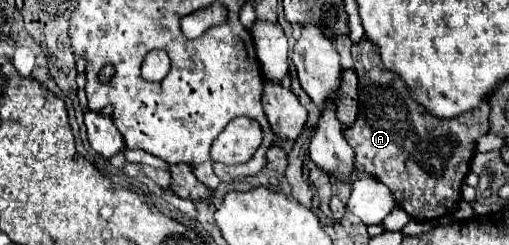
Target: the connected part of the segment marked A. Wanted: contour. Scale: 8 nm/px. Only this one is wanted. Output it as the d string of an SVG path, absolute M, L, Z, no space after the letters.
M362 37L352 47L354 57L354 71L358 75L358 101L360 111L358 119L352 127L344 129L344 137L354 149L354 163L358 171L366 171L378 181L382 181L392 193L394 199L404 211L422 221L422 219L436 219L450 215L460 201L460 185L468 175L470 161L474 157L474 143L478 135L488 131L488 115L486 111L466 111L466 115L458 115L458 119L438 119L436 115L426 115L422 107L418 107L410 99L410 89L402 83L400 75L394 75L382 67L382 59L378 55L378 45L370 43L370 39Z

